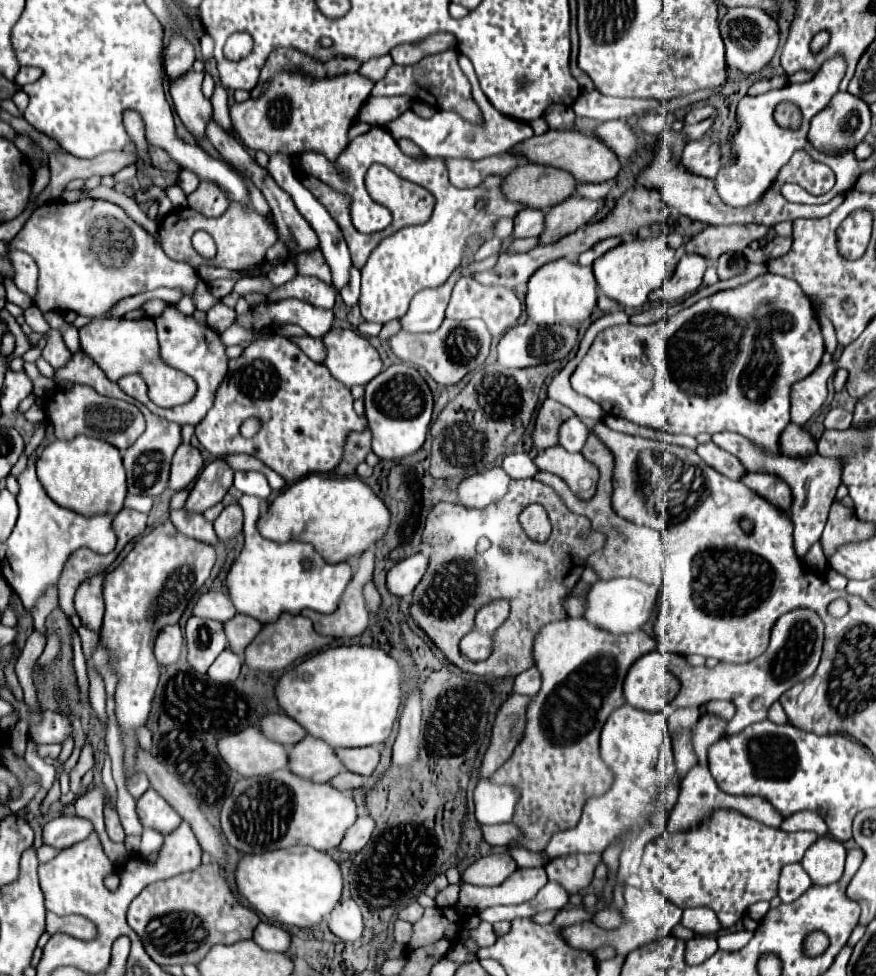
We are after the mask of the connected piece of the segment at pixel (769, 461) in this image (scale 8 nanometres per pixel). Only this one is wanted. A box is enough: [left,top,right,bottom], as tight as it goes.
[712,433,842,559]

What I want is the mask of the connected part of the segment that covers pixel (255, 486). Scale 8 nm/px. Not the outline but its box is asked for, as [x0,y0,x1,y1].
[234,471,272,501]

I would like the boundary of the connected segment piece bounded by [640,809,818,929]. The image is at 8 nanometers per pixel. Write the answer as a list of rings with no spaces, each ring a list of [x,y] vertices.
[[[714,809],[696,827],[682,833],[664,833],[648,843],[644,848],[640,867],[644,871],[650,869],[650,881],[674,905],[678,905],[680,909],[706,905],[716,913],[722,929],[728,929],[744,917],[744,913],[748,911],[752,903],[770,901],[772,897],[776,897],[780,869],[788,863],[798,863],[804,851],[816,839],[818,835],[810,831],[788,833],[788,831],[782,831],[780,827],[768,827],[734,809]]]

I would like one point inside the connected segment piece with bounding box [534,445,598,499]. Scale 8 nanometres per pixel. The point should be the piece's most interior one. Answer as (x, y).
(582, 476)

